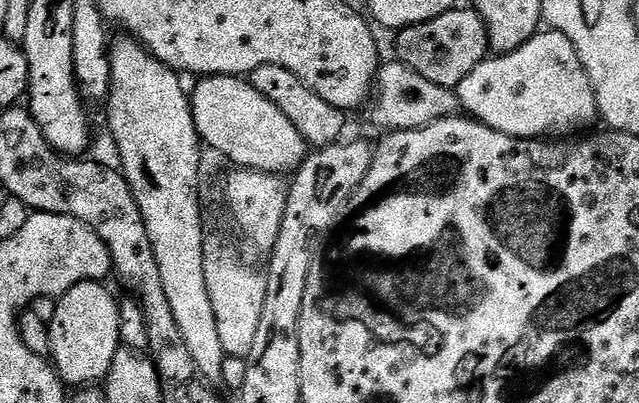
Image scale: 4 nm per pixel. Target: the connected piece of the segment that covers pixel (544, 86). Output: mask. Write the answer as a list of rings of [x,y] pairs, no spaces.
[[[551,28],[536,33],[514,52],[485,58],[454,89],[459,105],[475,121],[515,138],[572,136],[598,118],[594,88],[574,44]]]

